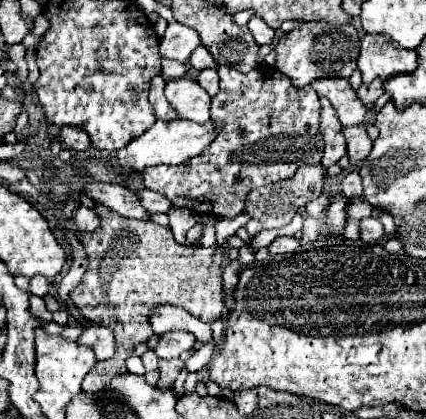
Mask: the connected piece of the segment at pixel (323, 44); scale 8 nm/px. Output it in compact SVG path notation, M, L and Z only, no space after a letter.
M299 23L293 31L285 33L277 43L277 63L281 73L291 77L295 87L305 87L313 79L321 77L351 77L357 69L357 57L361 47L361 33L353 23L329 25L329 23Z

